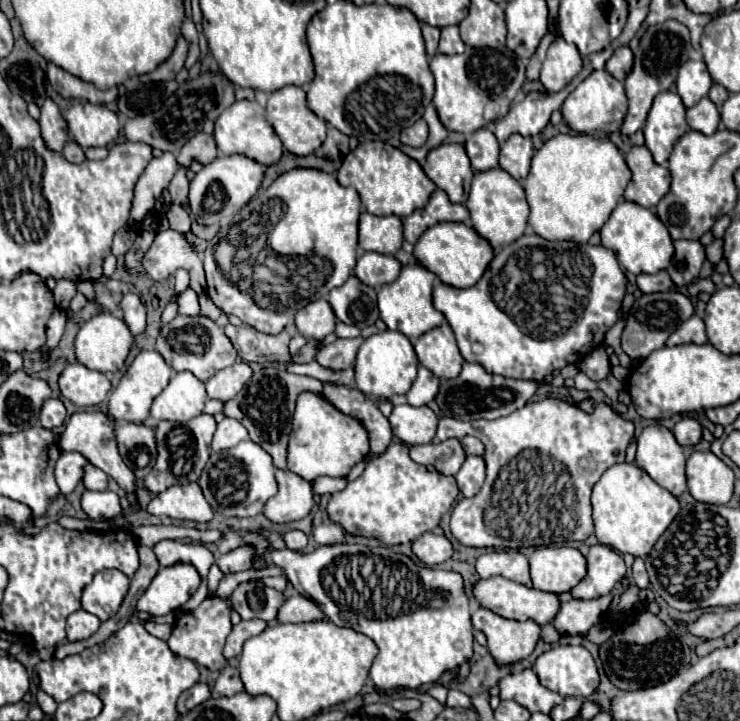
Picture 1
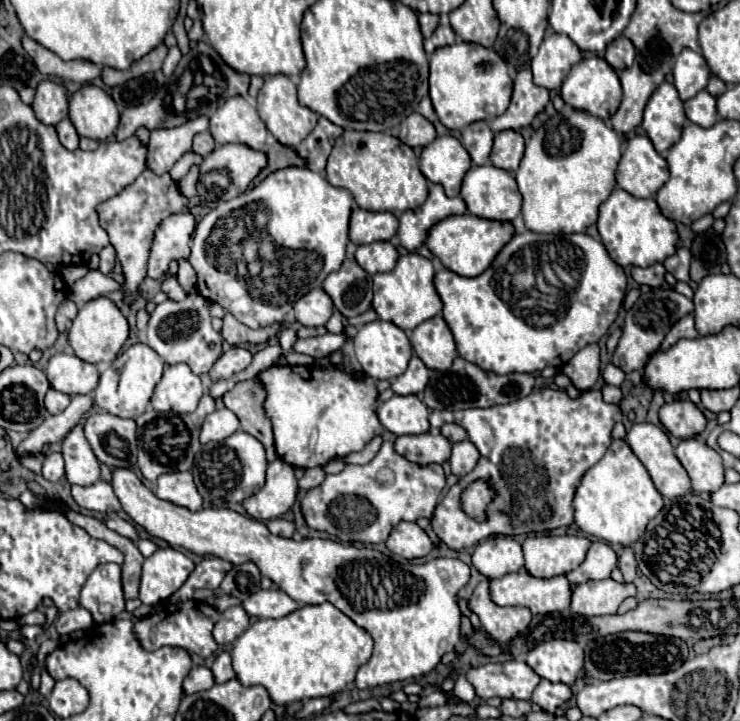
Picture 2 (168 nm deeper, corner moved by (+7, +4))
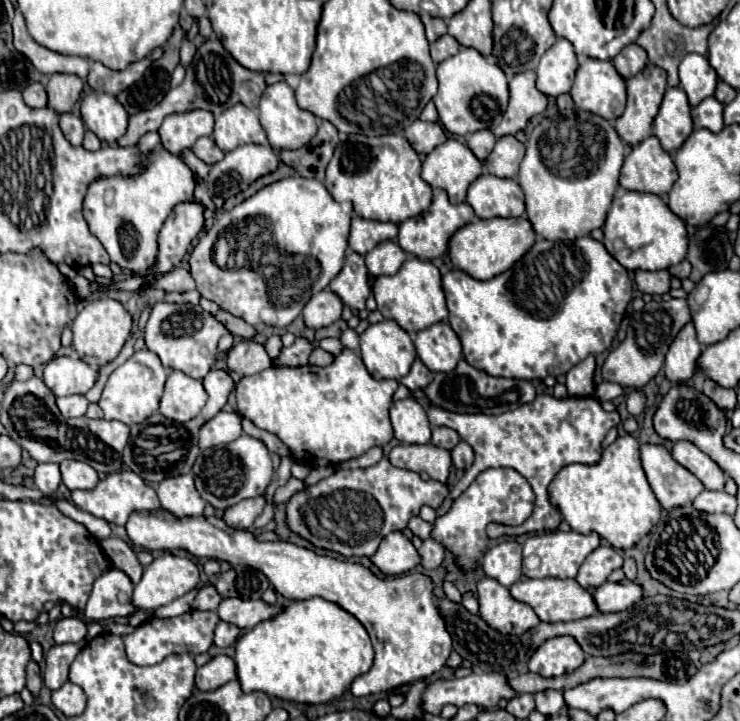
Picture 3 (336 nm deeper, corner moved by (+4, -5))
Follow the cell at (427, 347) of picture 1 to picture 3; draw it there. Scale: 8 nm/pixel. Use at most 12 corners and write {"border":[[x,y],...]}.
{"border":[[438,322],[414,338],[432,372],[452,372],[462,358],[456,332]]}

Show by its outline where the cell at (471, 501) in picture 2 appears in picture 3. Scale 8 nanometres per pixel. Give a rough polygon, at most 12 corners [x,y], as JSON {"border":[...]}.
{"border":[[488,468],[438,516],[432,538],[464,570],[488,548],[486,526],[522,524],[530,484]]}

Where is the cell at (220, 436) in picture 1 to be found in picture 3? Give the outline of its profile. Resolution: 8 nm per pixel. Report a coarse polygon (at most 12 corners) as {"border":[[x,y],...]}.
{"border":[[218,412],[200,428],[200,448],[242,436],[236,412]]}

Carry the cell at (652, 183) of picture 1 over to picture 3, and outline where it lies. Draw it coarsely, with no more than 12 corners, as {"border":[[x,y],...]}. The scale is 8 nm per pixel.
{"border":[[656,136],[624,158],[620,186],[666,198],[676,166]]}

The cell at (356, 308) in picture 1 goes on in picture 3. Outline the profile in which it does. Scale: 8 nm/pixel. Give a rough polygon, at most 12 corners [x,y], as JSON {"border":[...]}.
{"border":[[348,252],[330,290],[352,310],[366,308],[372,288],[360,254]]}

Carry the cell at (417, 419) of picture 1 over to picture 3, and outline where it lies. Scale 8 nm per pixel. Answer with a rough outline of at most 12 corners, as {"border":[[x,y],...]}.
{"border":[[404,398],[392,404],[394,438],[428,444],[426,410]]}

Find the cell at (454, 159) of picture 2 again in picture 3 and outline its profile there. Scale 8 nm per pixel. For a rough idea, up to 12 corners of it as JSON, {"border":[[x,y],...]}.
{"border":[[454,138],[422,162],[422,178],[452,204],[480,176],[482,164]]}

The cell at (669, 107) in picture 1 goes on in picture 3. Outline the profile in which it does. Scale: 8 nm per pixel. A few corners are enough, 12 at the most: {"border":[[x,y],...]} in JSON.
{"border":[[682,88],[666,90],[652,128],[668,154],[692,132]]}

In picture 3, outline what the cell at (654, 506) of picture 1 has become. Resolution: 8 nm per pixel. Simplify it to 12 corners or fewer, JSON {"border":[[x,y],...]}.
{"border":[[638,442],[564,466],[550,502],[574,532],[632,548],[660,520]]}

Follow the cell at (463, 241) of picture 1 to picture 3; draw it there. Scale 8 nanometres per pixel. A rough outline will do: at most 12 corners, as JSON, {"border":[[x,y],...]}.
{"border":[[526,218],[476,220],[448,242],[476,280],[506,272],[534,244]]}

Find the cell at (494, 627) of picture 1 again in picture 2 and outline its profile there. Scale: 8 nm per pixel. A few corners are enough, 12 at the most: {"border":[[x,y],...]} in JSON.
{"border":[[489,579],[475,587],[469,607],[499,643],[531,621],[527,607],[501,607],[489,595]]}

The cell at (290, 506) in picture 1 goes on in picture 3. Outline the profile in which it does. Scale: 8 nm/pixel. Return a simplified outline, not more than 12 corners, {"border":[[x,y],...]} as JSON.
{"border":[[266,496],[248,498],[224,512],[232,528],[252,528]]}

